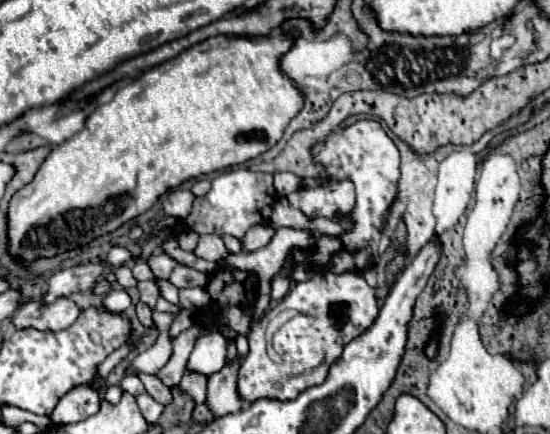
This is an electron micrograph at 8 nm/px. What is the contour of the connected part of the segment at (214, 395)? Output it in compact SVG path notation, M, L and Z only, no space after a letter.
M234 359L232 365L224 365L222 371L208 377L208 393L206 405L214 413L214 417L224 417L226 413L238 413L242 409L242 399L236 391L236 373L240 367L240 359Z

